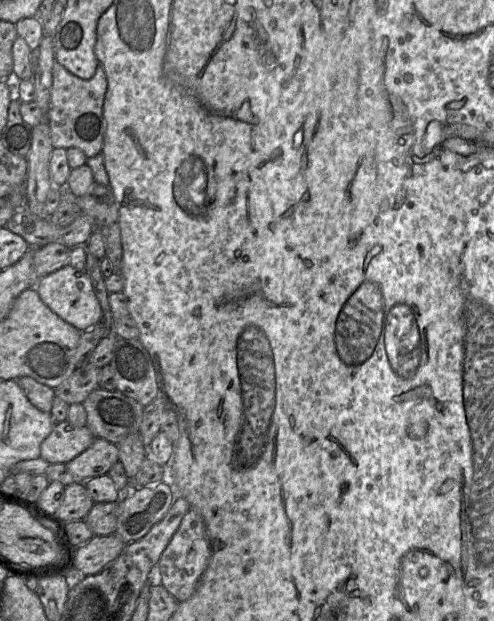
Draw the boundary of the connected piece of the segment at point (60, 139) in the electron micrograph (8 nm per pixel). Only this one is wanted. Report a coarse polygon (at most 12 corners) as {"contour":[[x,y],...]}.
{"contour":[[54,61],[48,111],[54,148],[102,153],[107,77]]}

